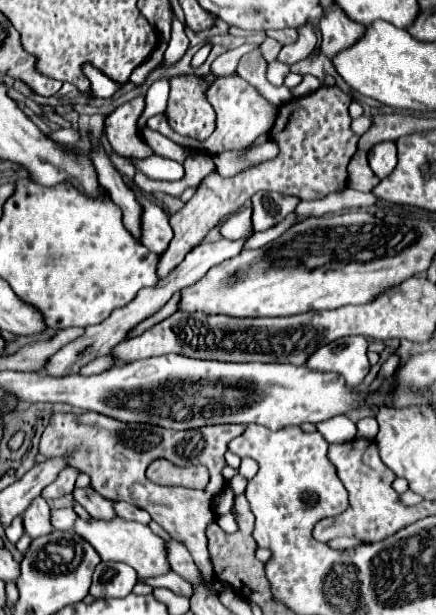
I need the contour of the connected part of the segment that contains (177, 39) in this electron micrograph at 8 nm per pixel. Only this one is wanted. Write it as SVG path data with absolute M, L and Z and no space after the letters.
M173 19L173 29L171 29L171 39L169 39L169 47L165 51L163 63L161 67L171 67L177 61L183 59L183 55L189 49L189 39L185 35L185 25L179 19Z

